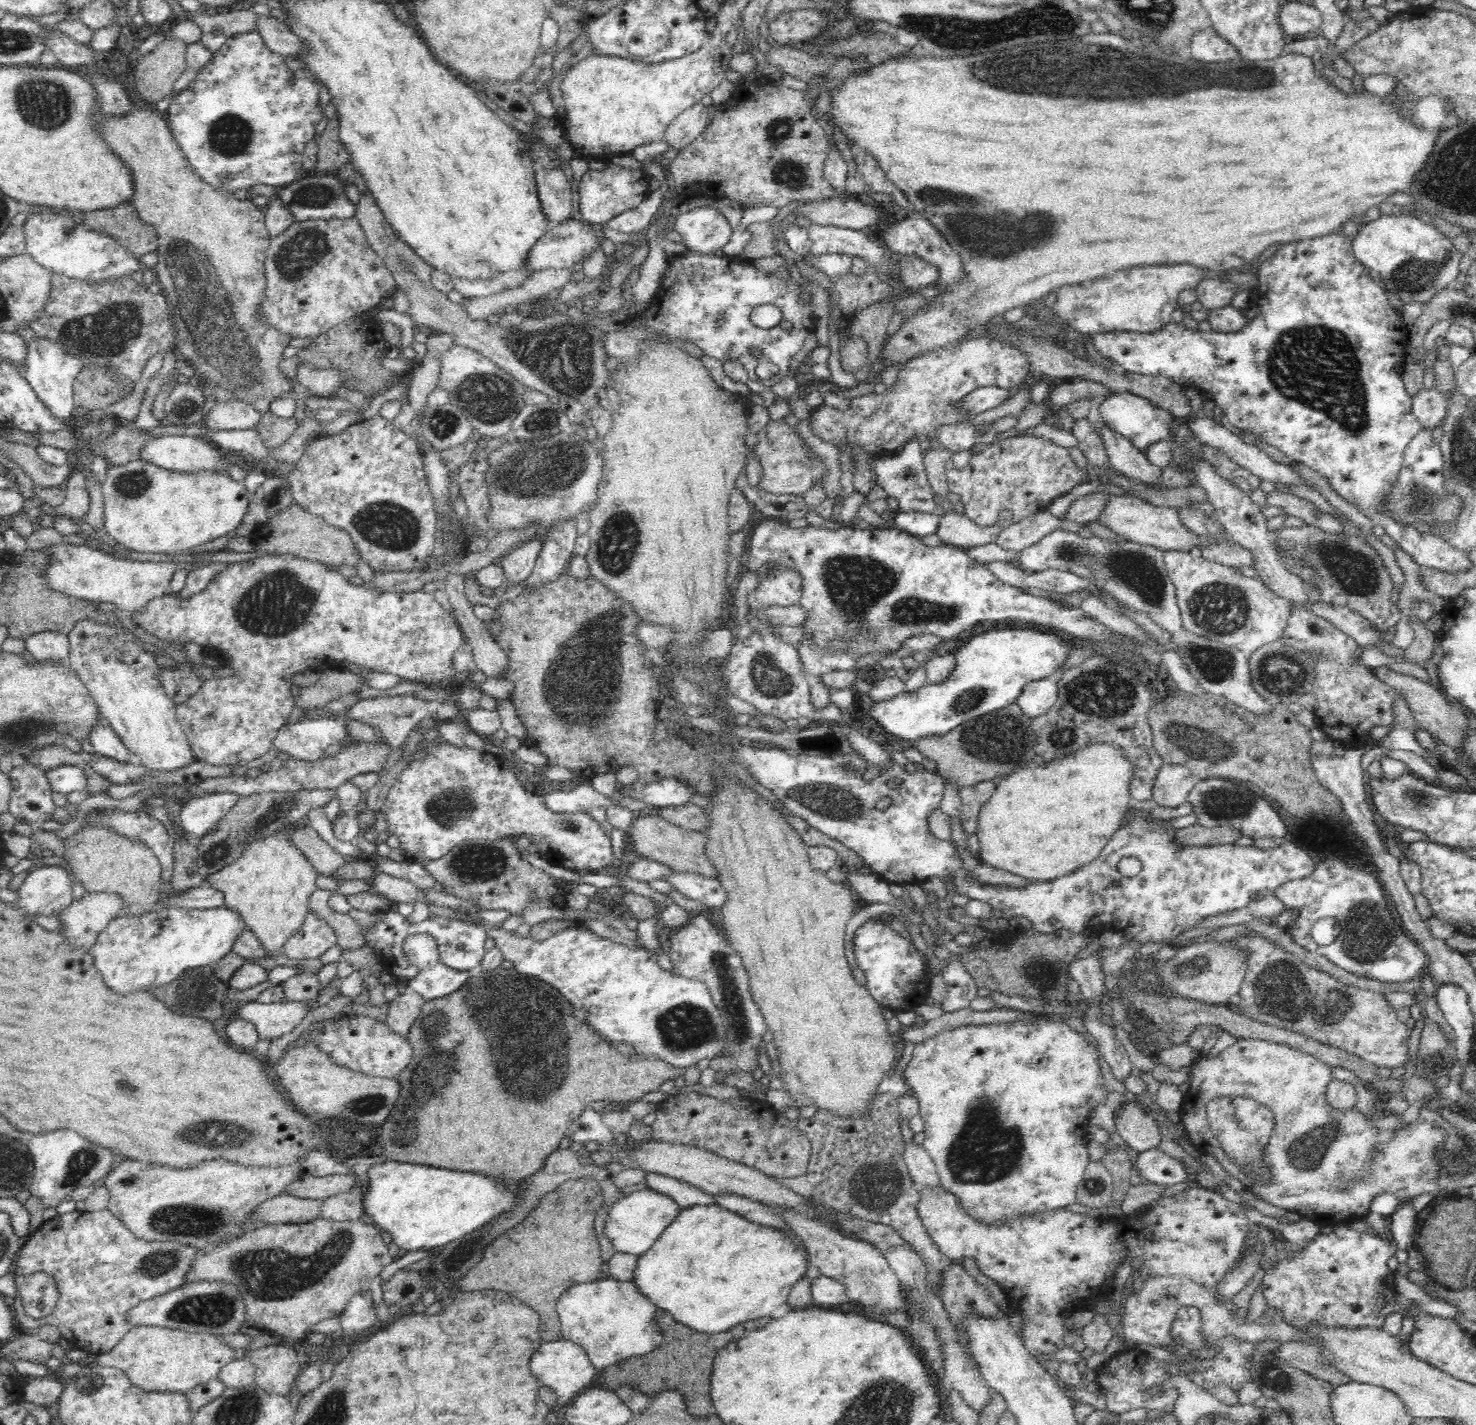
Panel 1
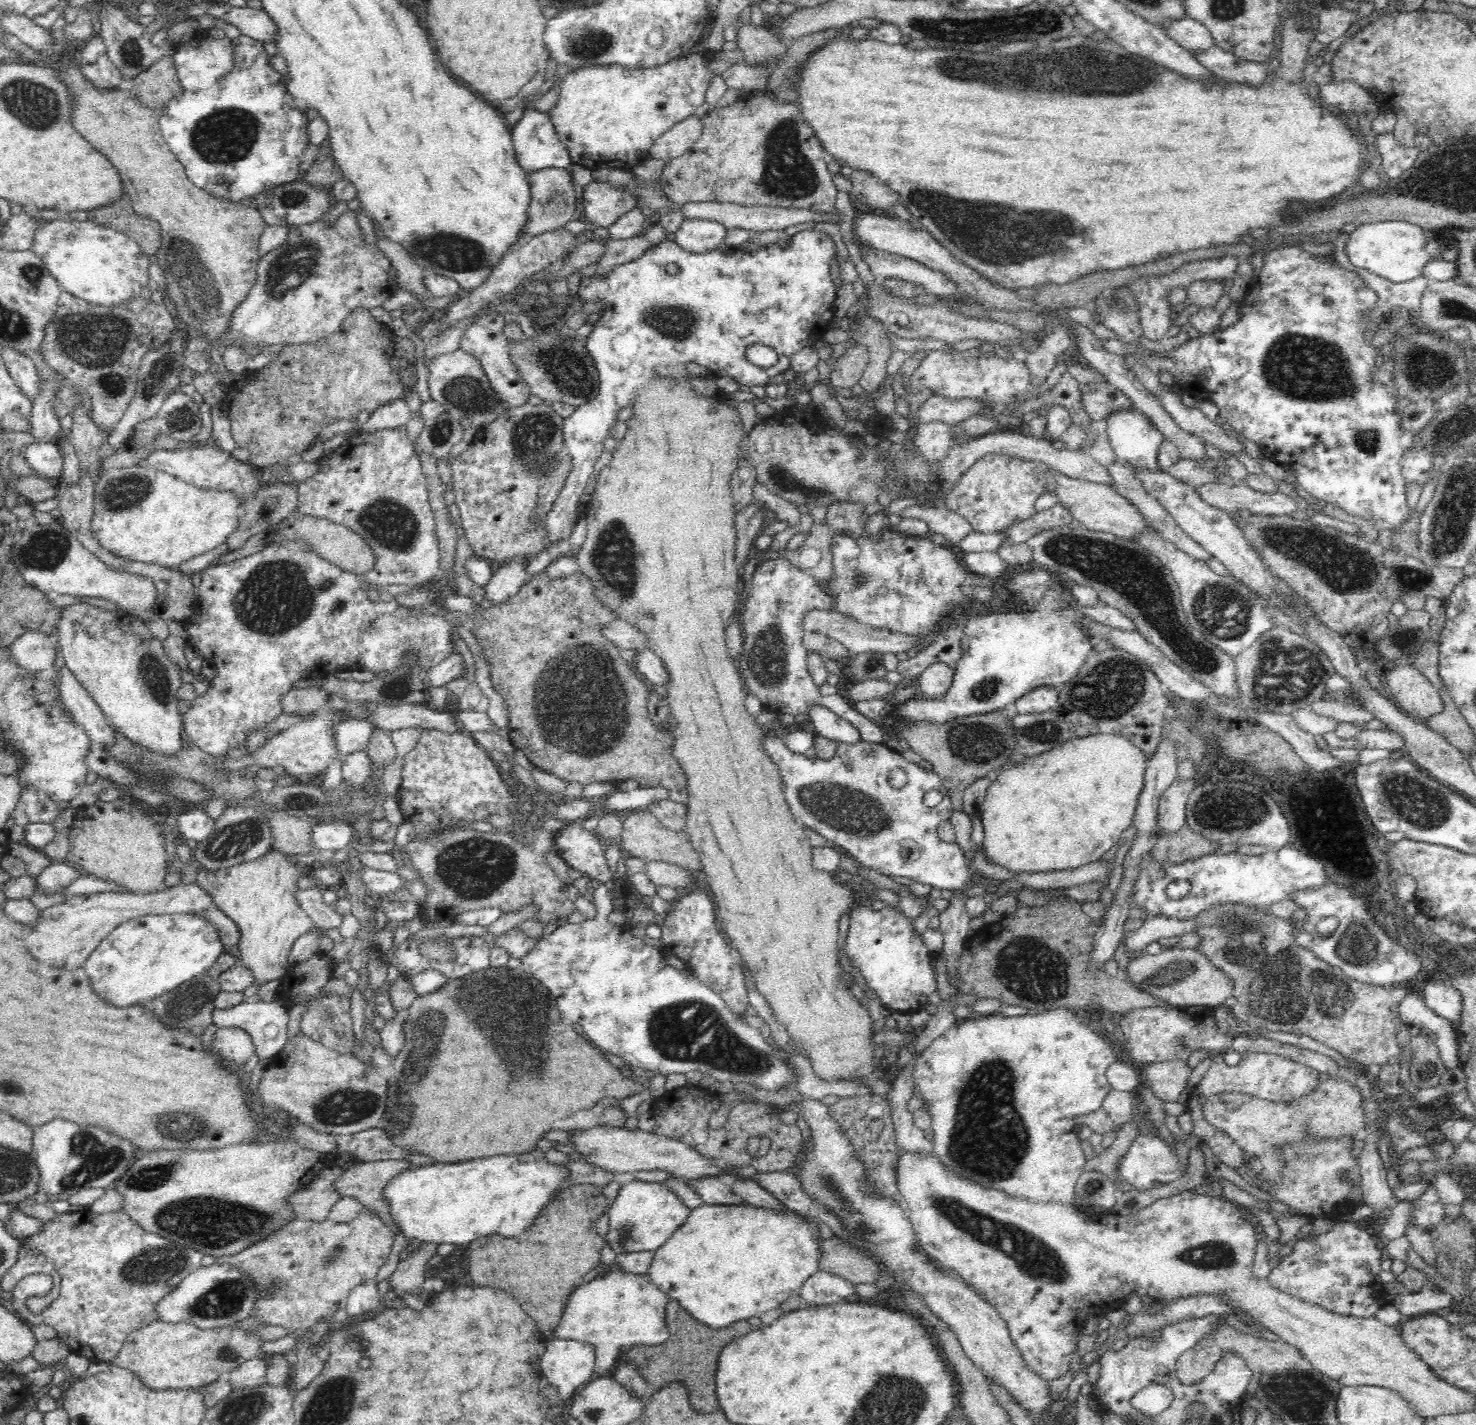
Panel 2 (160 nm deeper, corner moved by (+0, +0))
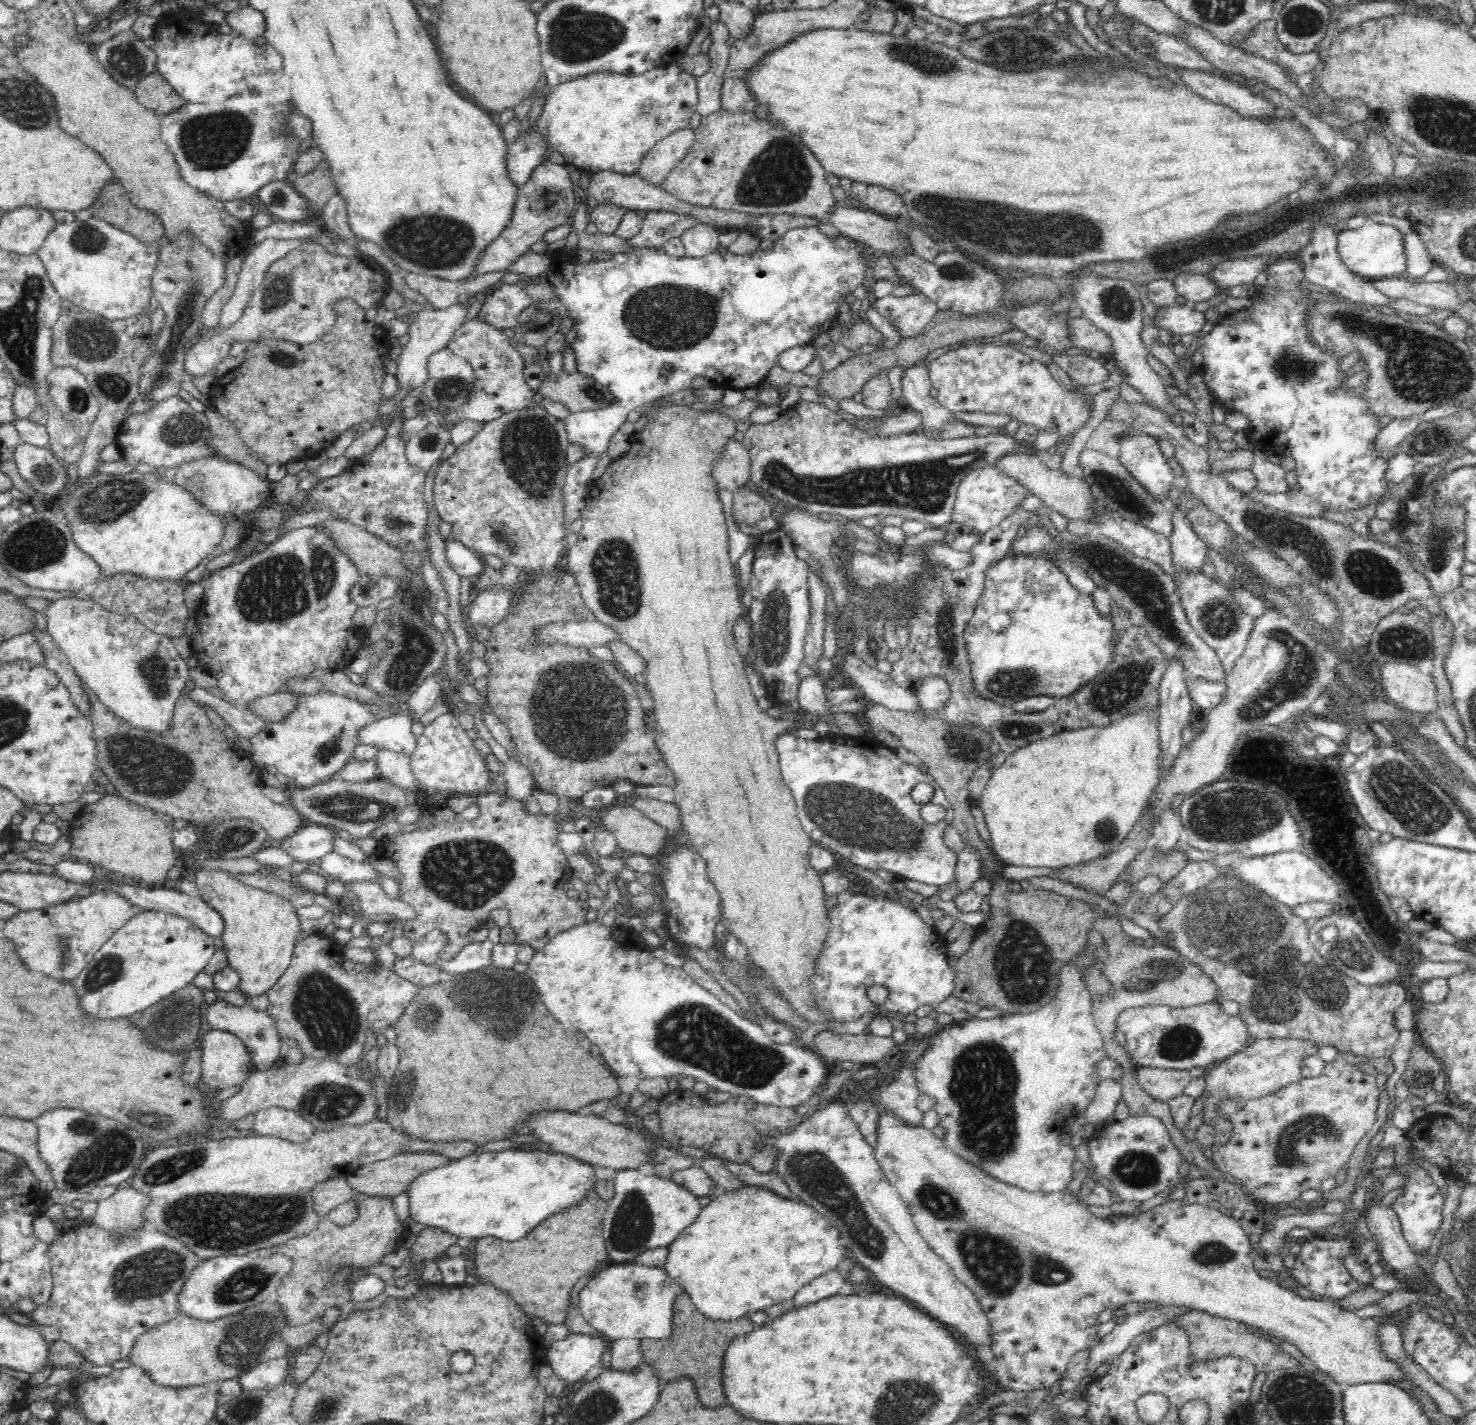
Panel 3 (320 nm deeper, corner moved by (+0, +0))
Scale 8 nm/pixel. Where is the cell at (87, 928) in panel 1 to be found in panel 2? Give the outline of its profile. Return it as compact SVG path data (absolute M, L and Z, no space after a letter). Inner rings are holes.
M180 883L150 894L108 891L69 895L66 902L60 902L42 911L42 919L38 925L31 926L26 944L32 954L44 964L73 970L78 965L84 966L100 941L125 921L148 916L150 913L198 913L209 910L213 905L211 893L201 888L198 883Z

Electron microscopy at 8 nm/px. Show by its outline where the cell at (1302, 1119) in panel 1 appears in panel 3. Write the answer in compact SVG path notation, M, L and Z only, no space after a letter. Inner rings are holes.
M1264 1039L1255 1040L1243 1048L1240 1052L1219 1061L1215 1066L1208 1068L1208 1075L1205 1079L1204 1108L1202 1108L1203 1123L1212 1127L1214 1144L1213 1148L1220 1150L1230 1142L1233 1127L1228 1120L1223 1120L1217 1114L1217 1104L1224 1099L1259 1099L1263 1096L1282 1091L1289 1084L1301 1081L1302 1060L1306 1056L1318 1054L1319 1048L1309 1041L1301 1039Z

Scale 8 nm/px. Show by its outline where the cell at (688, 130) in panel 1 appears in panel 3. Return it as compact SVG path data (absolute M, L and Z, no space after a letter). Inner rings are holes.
M690 126L675 130L648 151L638 173L660 185L665 176L690 152L694 142L696 131Z

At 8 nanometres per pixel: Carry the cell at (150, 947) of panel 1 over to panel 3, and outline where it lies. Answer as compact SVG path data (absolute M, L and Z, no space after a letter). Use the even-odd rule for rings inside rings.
M145 910L143 914L128 919L126 924L100 947L94 960L75 978L74 985L82 996L84 1010L90 1012L92 1016L100 1018L130 1016L188 986L207 968L216 952L214 940L198 926L193 925L192 920L164 911Z

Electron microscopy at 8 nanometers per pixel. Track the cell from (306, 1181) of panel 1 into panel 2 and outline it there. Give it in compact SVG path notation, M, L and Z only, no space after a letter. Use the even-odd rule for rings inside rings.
M407 1159L364 1161L349 1166L331 1184L340 1197L357 1198L369 1212L386 1226L396 1229L389 1215L389 1208L381 1198L385 1184L405 1169L412 1168Z

